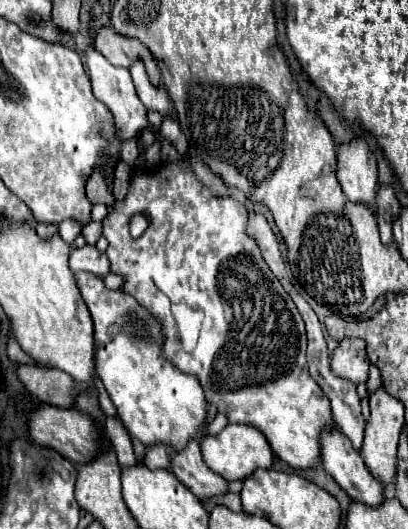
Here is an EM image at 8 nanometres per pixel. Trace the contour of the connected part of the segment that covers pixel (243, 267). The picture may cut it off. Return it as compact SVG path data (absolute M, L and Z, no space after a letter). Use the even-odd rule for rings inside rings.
M158 165L158 169L154 173L138 173L132 177L130 181L130 191L126 195L126 199L122 203L114 203L112 207L108 207L110 213L108 217L102 221L104 223L104 237L108 239L108 249L106 249L106 255L110 259L110 265L112 265L112 273L118 273L118 275L124 275L126 277L126 283L122 287L122 291L130 293L132 297L138 299L140 305L144 305L148 311L152 311L160 321L162 321L162 329L164 329L164 355L178 367L182 369L184 373L192 373L198 377L198 381L202 383L202 389L206 391L206 401L210 405L216 405L218 411L226 411L228 413L228 419L230 423L248 423L248 425L254 425L258 427L268 443L272 445L272 451L284 461L288 463L290 467L294 469L314 469L318 467L320 463L320 437L324 431L330 431L336 427L334 419L332 419L332 413L330 413L330 401L328 397L322 393L322 389L318 389L318 383L310 377L308 373L308 365L306 365L306 329L304 329L304 321L298 313L298 309L294 307L294 303L290 301L290 295L284 291L284 287L280 285L280 281L272 275L272 271L266 267L266 263L262 261L262 255L260 255L260 249L256 245L256 241L252 237L246 235L246 209L244 205L240 205L234 197L228 197L228 199L216 199L206 187L202 187L202 183L194 177L194 173L188 169L188 167L178 167L178 165ZM142 211L148 211L152 215L152 225L144 231L142 237L138 239L132 239L130 237L130 229L128 229L128 219L132 213L142 213ZM174 303L186 303L190 309L198 309L198 313L202 315L202 323L200 323L200 333L198 333L198 341L194 343L192 349L186 349L184 347L184 341L182 341L182 333L180 333L180 327L174 319L174 313L172 313L172 305Z

